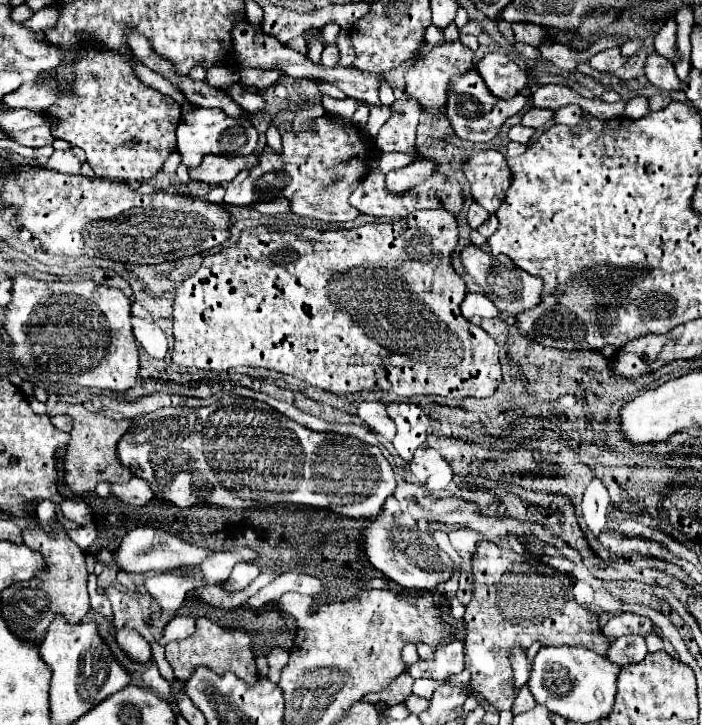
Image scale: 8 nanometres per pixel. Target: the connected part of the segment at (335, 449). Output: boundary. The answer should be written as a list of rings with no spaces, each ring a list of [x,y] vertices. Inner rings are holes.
[[[225,395],[207,407],[165,407],[145,415],[119,441],[121,463],[151,483],[157,497],[179,507],[219,505],[253,507],[263,503],[295,503],[327,509],[353,519],[375,517],[385,499],[395,491],[397,479],[381,449],[341,433],[319,433],[307,429],[263,401]],[[163,467],[171,467],[167,473]]]

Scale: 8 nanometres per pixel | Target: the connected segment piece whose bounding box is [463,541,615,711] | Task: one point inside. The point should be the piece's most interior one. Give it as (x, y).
(514, 603)

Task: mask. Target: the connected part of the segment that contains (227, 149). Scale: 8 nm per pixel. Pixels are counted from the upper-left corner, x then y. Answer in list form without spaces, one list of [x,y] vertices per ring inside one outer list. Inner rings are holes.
[[[195,107],[183,113],[181,123],[177,127],[177,149],[181,153],[181,163],[187,167],[199,165],[201,157],[207,153],[215,155],[251,155],[257,147],[257,131],[251,121],[227,117],[223,109],[203,109]]]

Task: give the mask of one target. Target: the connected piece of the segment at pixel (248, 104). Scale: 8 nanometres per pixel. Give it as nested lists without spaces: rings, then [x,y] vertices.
[[[239,83],[231,85],[231,87],[227,89],[227,95],[229,95],[241,109],[245,109],[245,111],[249,111],[249,113],[255,113],[255,111],[259,111],[259,109],[265,107],[265,103],[263,103],[263,99],[261,99],[259,93],[245,91]]]

